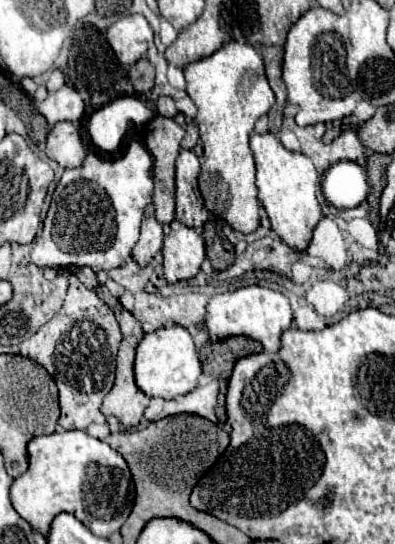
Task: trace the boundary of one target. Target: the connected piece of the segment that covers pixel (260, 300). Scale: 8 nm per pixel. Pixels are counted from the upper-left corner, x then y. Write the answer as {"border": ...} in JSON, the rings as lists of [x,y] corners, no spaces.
{"border":[[[259,285],[241,287],[223,295],[213,295],[205,315],[205,327],[211,339],[245,335],[259,341],[263,349],[269,353],[279,351],[279,345],[281,345],[279,337],[285,329],[291,327],[291,321],[293,321],[293,311],[291,311],[289,299],[281,291],[259,287]]]}

